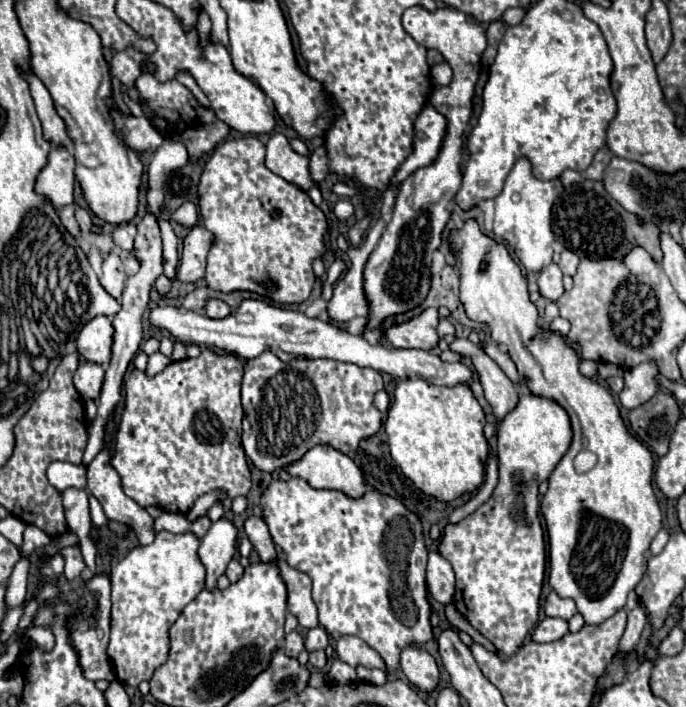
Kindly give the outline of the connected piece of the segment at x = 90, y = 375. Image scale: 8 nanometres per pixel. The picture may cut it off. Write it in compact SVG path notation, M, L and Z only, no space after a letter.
M83 362L83 364L79 364L79 368L75 370L73 382L75 382L77 392L79 392L85 400L87 400L87 398L97 400L97 398L99 398L99 392L101 392L103 376L105 376L103 366L91 364L91 362Z

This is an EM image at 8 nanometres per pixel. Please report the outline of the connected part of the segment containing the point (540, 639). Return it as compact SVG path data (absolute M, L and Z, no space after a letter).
M543 618L533 634L531 634L531 640L537 642L537 644L545 644L545 642L553 642L553 640L559 640L567 634L567 622L561 620L561 618Z

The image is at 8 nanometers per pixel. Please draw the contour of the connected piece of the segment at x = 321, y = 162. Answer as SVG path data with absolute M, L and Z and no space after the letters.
M319 146L313 150L311 158L309 158L309 174L311 174L311 180L313 182L323 182L325 180L325 172L329 172L329 166L327 166L327 154L325 154L325 148Z

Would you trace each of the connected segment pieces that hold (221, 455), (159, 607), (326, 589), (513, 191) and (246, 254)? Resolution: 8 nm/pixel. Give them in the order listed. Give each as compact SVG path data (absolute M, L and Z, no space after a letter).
M205 348L197 358L185 358L181 362L171 362L163 372L159 372L155 376L147 376L141 370L133 370L129 374L129 380L125 382L125 410L123 410L121 422L117 426L115 448L113 448L113 456L111 456L111 466L121 476L123 492L129 498L133 498L143 508L157 506L157 508L163 508L167 512L187 514L189 508L195 504L195 500L199 496L211 492L211 490L225 490L231 498L235 498L235 496L247 496L249 494L249 490L251 490L251 470L249 470L249 464L247 464L247 454L243 452L243 446L241 446L241 432L243 432L243 428L241 428L241 422L243 422L241 378L243 378L243 362L235 354L227 354L227 352L217 354L215 350L209 350L209 348Z
M161 530L155 542L149 546L133 548L119 564L111 568L111 642L107 648L109 658L115 664L115 674L121 684L139 686L143 680L151 680L153 672L167 660L169 652L169 628L177 620L179 612L195 600L195 596L205 588L205 568L197 556L201 540L193 532L173 534Z
M275 478L261 492L261 508L271 538L283 550L287 564L313 580L313 600L319 610L319 624L335 640L347 634L365 640L381 654L387 672L395 672L403 648L433 638L429 622L431 602L425 584L427 548L423 542L423 524L401 500L373 488L361 498L351 498L339 490L311 488L303 478Z
M521 158L511 174L505 180L501 194L495 198L495 222L493 234L497 240L503 240L513 248L521 264L527 272L541 272L547 264L551 264L553 256L553 230L551 230L551 210L555 200L563 194L561 180L537 180L531 172L529 160Z
M243 136L243 138L237 138L237 140L223 140L221 144L217 144L207 160L207 164L203 166L203 174L201 174L201 180L199 180L199 186L197 186L197 196L199 196L199 214L201 214L201 220L203 220L203 226L215 236L213 240L213 246L207 254L207 274L205 274L205 280L207 280L207 286L217 290L217 292L235 292L235 290L247 290L247 292L257 292L259 296L263 298L269 298L277 304L303 304L311 290L313 290L313 284L315 284L315 274L313 274L313 260L315 258L323 258L325 254L325 234L327 234L327 220L325 220L325 214L319 206L313 204L313 200L309 198L309 194L305 190L301 190L299 186L283 180L281 176L273 174L267 166L265 166L265 146L255 138L255 136Z

